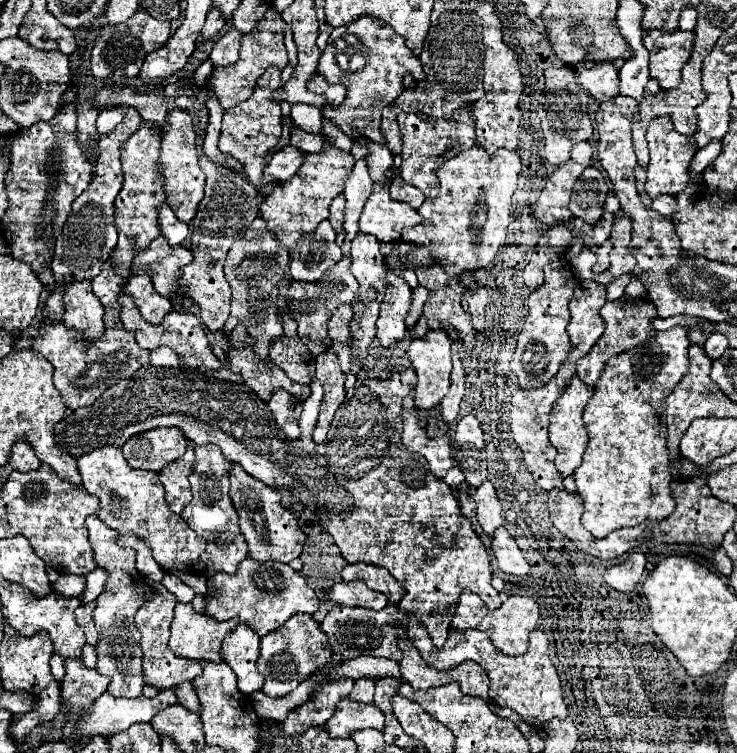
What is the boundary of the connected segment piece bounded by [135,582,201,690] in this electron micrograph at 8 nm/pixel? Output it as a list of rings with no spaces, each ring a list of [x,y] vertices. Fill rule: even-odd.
[[[145,582],[145,604],[139,608],[135,616],[135,624],[141,632],[141,648],[143,648],[143,668],[145,668],[145,682],[157,686],[159,690],[171,688],[173,684],[191,682],[201,672],[201,664],[197,660],[185,660],[169,650],[169,626],[173,620],[173,608],[177,598],[161,584],[161,582]]]

